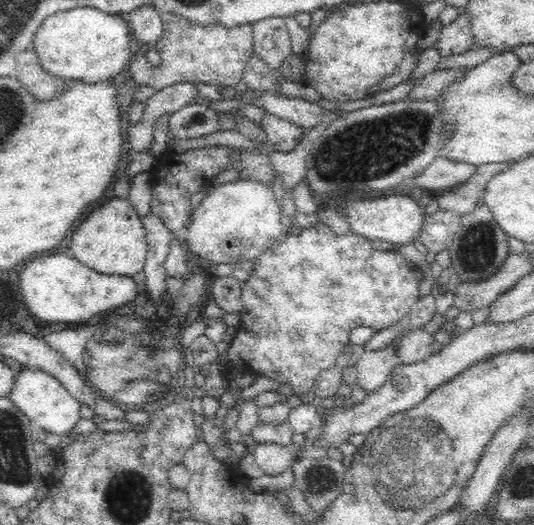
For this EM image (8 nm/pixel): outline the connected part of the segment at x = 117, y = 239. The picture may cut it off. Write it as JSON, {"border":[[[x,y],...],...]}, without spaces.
{"border":[[[113,198],[95,207],[89,219],[75,229],[71,239],[73,257],[105,275],[135,275],[144,269],[147,257],[146,231],[141,217],[127,199]]]}

